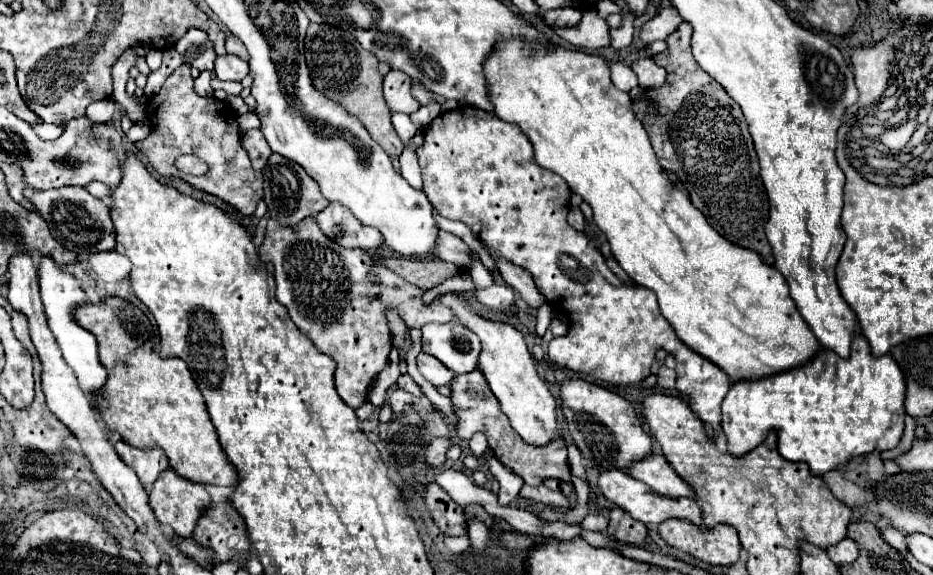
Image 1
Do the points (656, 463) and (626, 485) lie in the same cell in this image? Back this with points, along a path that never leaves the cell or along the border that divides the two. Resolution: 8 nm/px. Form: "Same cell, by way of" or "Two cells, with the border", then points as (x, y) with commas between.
Two cells, with the border (624, 470), (624, 472), (632, 475), (635, 479), (646, 483), (650, 490), (656, 491), (659, 495), (672, 497), (673, 499), (686, 497), (697, 500)

